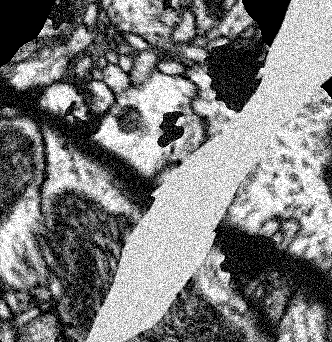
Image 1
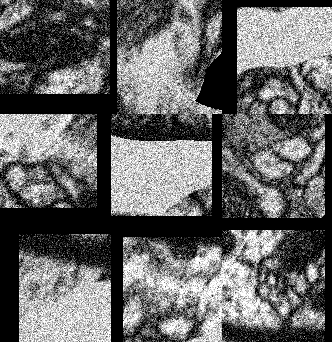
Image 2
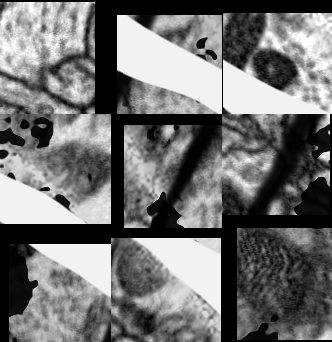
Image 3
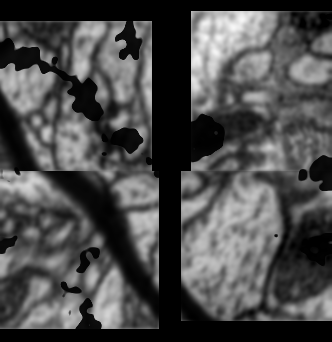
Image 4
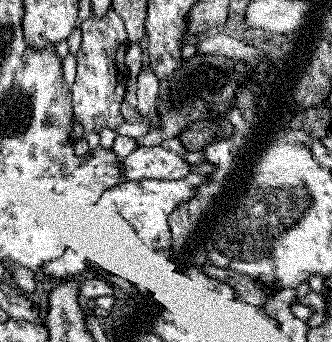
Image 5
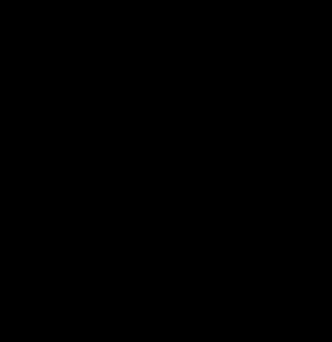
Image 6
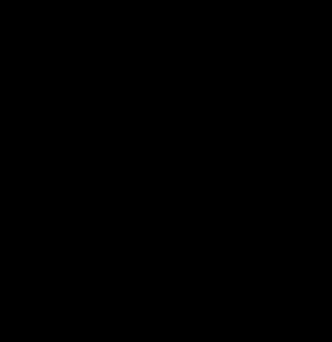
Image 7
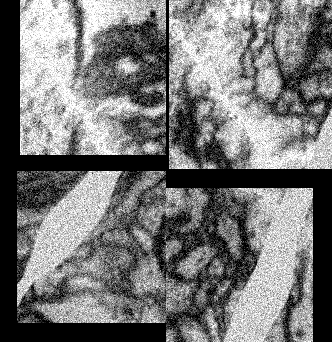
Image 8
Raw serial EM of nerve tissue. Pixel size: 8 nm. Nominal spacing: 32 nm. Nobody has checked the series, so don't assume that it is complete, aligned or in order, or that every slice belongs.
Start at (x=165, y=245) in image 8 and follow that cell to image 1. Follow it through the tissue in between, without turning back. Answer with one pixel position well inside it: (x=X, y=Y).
(x=42, y=339)

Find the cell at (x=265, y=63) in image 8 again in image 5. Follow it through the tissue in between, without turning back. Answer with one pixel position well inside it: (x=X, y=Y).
(x=147, y=84)

